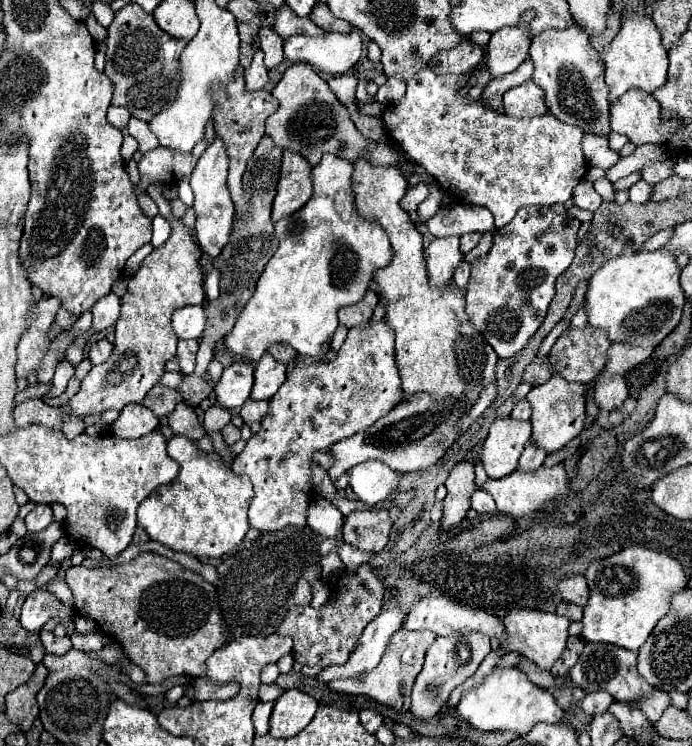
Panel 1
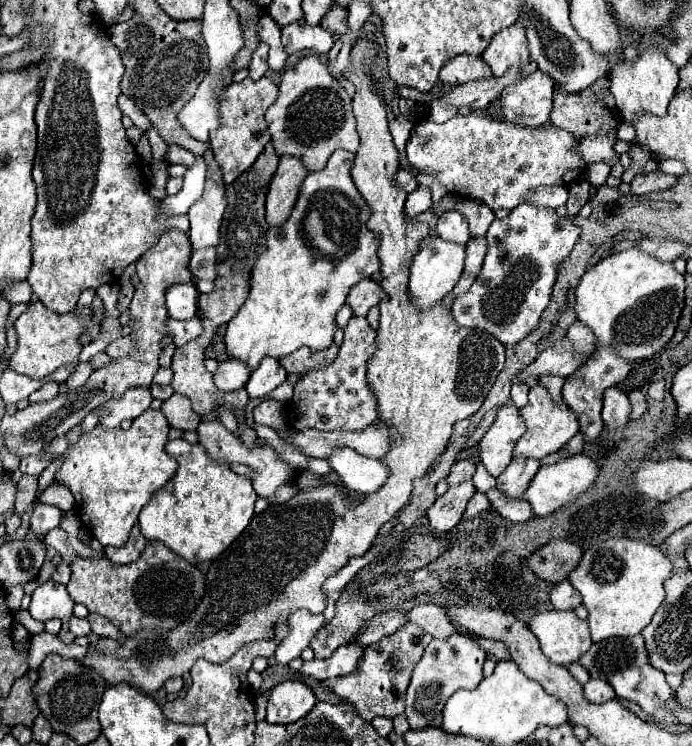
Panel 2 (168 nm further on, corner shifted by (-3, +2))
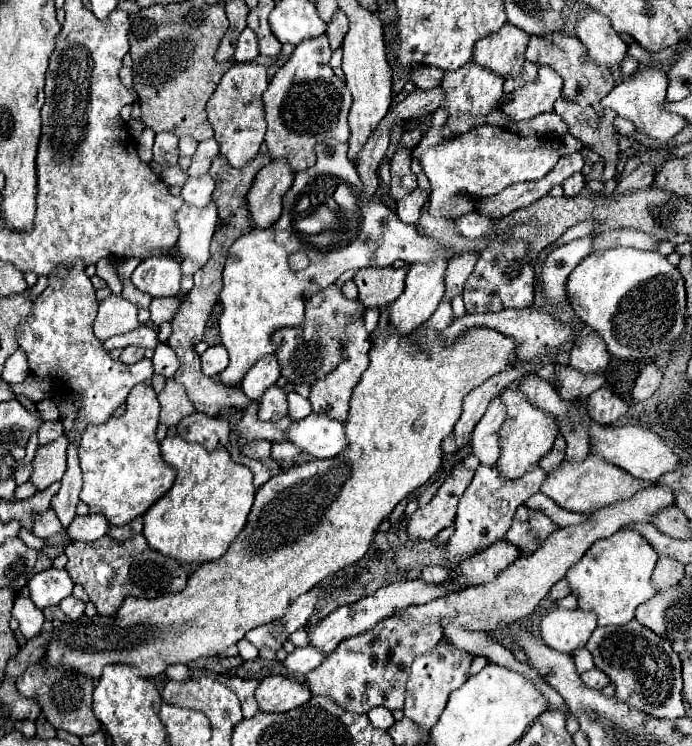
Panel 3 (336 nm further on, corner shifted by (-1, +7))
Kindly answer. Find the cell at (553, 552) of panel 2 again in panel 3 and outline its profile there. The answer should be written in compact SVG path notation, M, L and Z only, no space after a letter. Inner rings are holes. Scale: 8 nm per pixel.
M520 505L506 539L510 543L518 543L518 547L524 551L522 555L530 555L552 531L556 531L556 525L546 515L542 515L542 511L530 511Z

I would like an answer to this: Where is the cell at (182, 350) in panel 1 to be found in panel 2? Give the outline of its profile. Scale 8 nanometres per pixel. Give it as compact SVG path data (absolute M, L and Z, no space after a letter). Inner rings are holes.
M168 318L168 330L170 330L172 338L174 338L174 344L184 346L190 340L196 340L196 336L200 336L202 324L200 324L200 318L192 318L192 320L186 320L186 322Z

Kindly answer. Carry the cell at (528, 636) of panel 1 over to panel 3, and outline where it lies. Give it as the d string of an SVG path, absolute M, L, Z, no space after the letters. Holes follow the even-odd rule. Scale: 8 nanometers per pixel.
M550 609L540 621L540 633L548 647L572 653L584 647L596 629L596 615L580 609Z

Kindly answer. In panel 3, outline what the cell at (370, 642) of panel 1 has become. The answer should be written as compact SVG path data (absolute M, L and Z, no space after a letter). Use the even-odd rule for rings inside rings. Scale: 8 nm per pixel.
M302 647L302 649L294 649L292 653L286 655L286 659L282 661L282 665L288 669L288 673L292 675L306 675L308 671L316 669L326 655L322 655L322 651L314 649L314 647Z

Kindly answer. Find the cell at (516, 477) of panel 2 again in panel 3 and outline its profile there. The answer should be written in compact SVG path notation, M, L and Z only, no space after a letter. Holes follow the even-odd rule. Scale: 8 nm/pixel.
M480 465L476 469L476 475L472 479L472 483L468 485L468 489L464 491L460 503L458 503L458 511L456 511L456 521L454 521L454 533L450 535L448 543L446 543L446 555L450 555L452 559L466 559L486 547L490 547L494 541L504 539L506 531L510 529L512 517L516 513L516 509L534 493L540 491L542 483L546 479L546 473L536 465L532 467L526 475L522 475L520 479L498 479L498 471L496 467L488 467L488 465Z

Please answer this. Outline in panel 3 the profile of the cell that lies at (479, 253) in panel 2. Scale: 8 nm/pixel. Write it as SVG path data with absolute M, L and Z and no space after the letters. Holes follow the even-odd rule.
M462 253L448 261L446 275L444 275L444 283L446 283L444 301L452 301L452 297L462 295L464 283L470 277L470 273L474 271L476 259L478 259L478 253Z

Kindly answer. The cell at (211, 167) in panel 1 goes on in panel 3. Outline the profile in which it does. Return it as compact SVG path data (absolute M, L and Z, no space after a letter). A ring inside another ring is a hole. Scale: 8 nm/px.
M210 203L204 209L182 205L176 213L176 223L180 227L180 237L174 251L180 257L188 257L200 265L210 259L210 239L216 229L216 207Z

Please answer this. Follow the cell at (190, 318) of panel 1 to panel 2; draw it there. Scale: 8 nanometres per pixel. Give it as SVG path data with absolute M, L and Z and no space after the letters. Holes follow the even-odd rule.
M176 284L166 292L166 308L174 320L190 320L198 314L198 292L196 286Z

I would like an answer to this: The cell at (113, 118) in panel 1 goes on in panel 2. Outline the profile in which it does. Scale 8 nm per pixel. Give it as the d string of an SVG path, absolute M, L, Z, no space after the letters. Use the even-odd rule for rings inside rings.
M120 94L118 96L118 108L120 108L120 112L124 114L124 116L128 116L132 122L134 122L134 126L138 126L138 128L142 128L142 130L146 130L148 128L148 118L136 108L136 104L128 98L128 96L124 96L124 94Z

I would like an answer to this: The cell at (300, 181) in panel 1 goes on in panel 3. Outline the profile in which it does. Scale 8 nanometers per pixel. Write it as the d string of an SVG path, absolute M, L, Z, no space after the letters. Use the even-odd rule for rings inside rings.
M282 159L262 167L248 191L248 211L256 227L270 227L282 211L282 195L290 189L294 171Z

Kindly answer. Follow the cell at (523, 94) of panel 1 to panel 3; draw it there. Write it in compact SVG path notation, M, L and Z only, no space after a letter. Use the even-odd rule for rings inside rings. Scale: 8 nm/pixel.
M542 65L536 81L502 97L500 109L514 121L532 119L540 113L550 113L560 93L562 93L562 77L554 69Z

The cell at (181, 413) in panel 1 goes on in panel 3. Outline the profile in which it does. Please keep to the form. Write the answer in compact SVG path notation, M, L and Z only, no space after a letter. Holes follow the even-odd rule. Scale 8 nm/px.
M174 379L166 381L166 387L162 389L162 393L158 393L160 399L160 423L164 423L166 427L176 425L184 415L194 413L194 405L190 403L186 391L182 385L178 385Z

